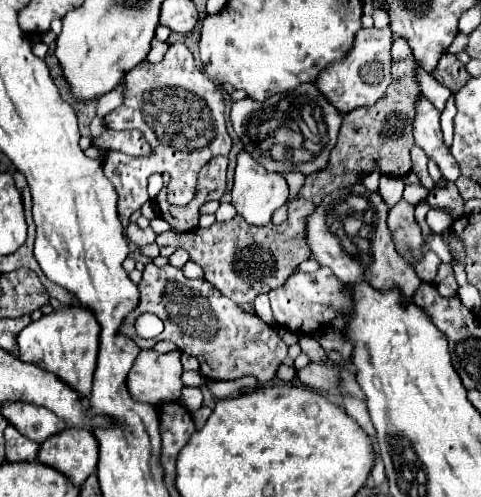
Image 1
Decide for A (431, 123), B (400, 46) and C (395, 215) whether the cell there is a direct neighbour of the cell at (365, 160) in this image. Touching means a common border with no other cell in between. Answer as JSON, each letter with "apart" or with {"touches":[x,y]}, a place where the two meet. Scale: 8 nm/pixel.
{"A":{"touches":[412,121]},"B":{"touches":[402,59]},"C":"apart"}

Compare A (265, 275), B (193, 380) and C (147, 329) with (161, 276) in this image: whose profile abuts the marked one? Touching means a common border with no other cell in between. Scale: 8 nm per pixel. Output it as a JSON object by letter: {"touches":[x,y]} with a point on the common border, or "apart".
{"A":{"touches":[221,292]},"B":{"touches":[202,375]},"C":{"touches":[156,316]}}

